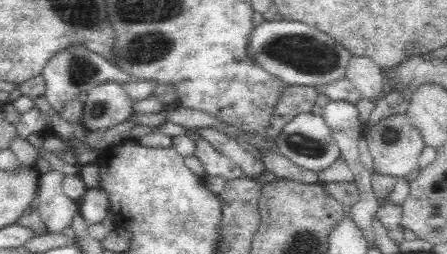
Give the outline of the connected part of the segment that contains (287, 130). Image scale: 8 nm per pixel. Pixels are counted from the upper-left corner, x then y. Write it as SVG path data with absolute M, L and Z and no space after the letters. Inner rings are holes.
M312 112L299 113L286 122L275 142L292 163L314 172L330 167L341 154L323 116Z

